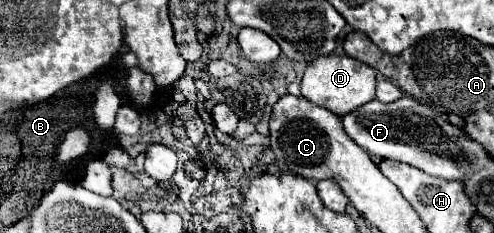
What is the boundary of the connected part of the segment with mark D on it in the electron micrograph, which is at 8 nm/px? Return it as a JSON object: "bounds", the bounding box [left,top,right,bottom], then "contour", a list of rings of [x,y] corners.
{"bounds":[300,55,376,115],"contour":[[[326,55],[326,57],[318,57],[316,61],[308,63],[300,87],[302,87],[302,95],[308,101],[312,101],[324,109],[330,109],[336,115],[344,115],[374,99],[376,73],[372,67],[352,59],[348,55]]]}

